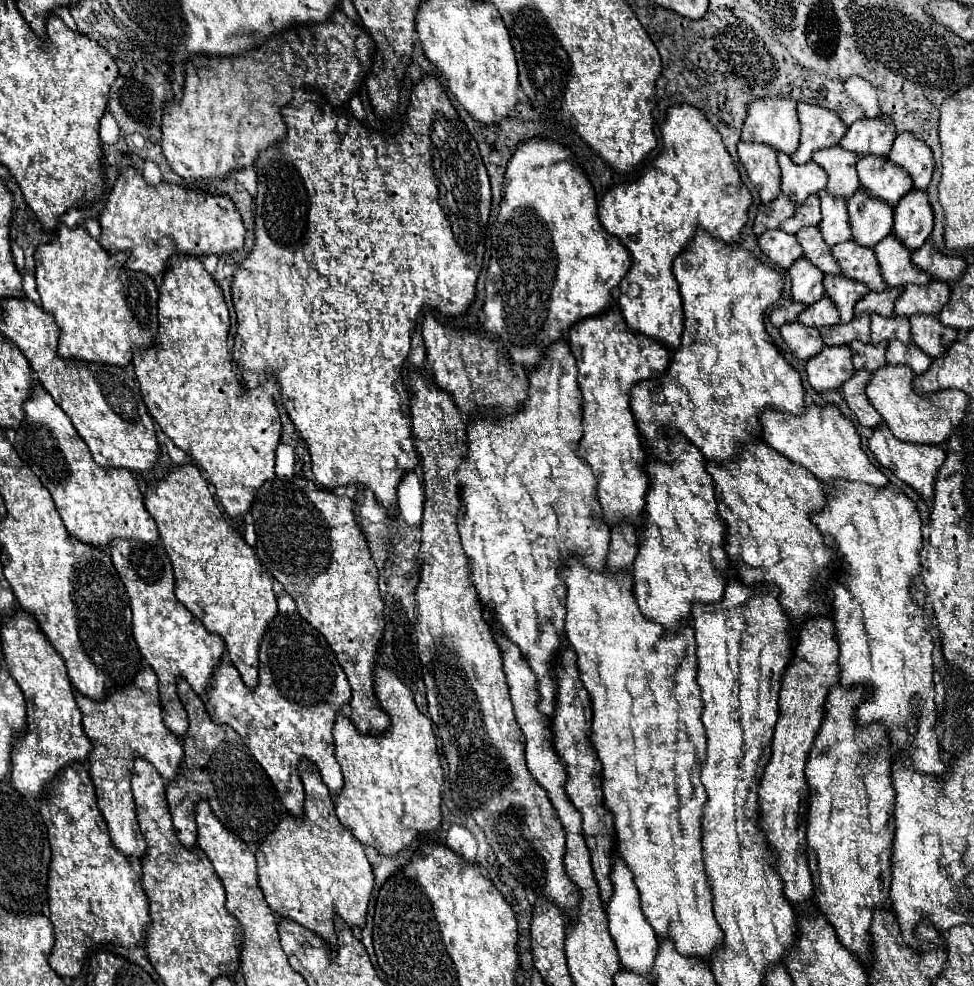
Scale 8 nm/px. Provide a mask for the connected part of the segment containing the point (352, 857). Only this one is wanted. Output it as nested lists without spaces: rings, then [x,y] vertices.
[[[301,759],[299,777],[305,787],[303,817],[281,817],[277,827],[259,843],[255,853],[259,887],[277,915],[291,917],[335,947],[335,915],[345,919],[351,927],[365,925],[367,903],[375,885],[373,871],[363,845],[337,819],[331,793],[319,775],[319,769],[311,761]]]

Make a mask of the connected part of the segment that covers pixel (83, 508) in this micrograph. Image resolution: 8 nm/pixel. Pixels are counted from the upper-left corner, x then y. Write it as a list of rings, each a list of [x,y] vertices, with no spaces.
[[[39,383],[31,387],[31,395],[23,403],[23,411],[25,417],[15,431],[13,447],[49,489],[71,535],[77,535],[79,541],[95,547],[107,547],[107,541],[113,537],[145,543],[155,543],[159,539],[155,521],[145,509],[143,495],[133,475],[127,469],[97,467],[89,447],[71,425],[71,419]]]

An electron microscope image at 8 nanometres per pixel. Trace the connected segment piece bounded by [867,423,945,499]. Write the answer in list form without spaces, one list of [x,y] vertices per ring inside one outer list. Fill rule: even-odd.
[[[881,423],[879,427],[873,429],[873,435],[869,437],[867,445],[883,467],[891,469],[899,479],[903,479],[907,485],[911,485],[921,497],[925,497],[925,499],[933,497],[935,475],[945,461],[945,451],[939,445],[915,445],[915,443],[899,441],[895,435],[891,435],[891,431],[885,423]]]

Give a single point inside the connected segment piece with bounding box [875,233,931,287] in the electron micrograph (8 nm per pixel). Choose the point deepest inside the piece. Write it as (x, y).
(896, 265)

